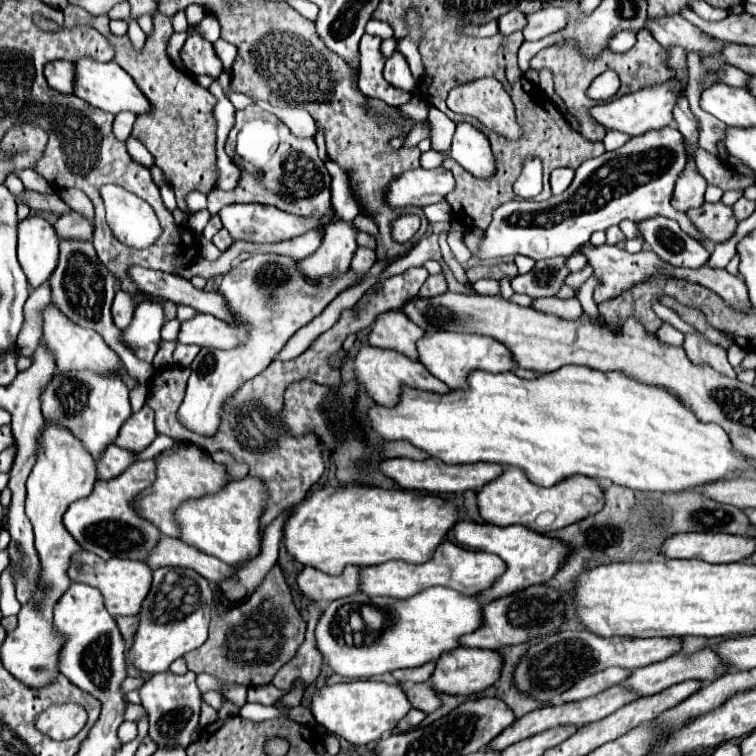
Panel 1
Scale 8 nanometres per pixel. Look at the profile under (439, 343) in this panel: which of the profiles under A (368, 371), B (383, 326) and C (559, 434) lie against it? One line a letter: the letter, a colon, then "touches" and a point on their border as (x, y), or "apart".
A: touches (433, 374)
B: touches (416, 347)
C: touches (481, 369)

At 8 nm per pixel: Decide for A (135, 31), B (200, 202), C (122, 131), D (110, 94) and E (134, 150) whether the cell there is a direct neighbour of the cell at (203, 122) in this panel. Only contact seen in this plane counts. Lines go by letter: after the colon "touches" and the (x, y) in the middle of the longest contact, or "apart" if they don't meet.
A: touches (131, 43)
B: touches (197, 191)
C: touches (132, 125)
D: touches (136, 86)
E: touches (145, 147)

